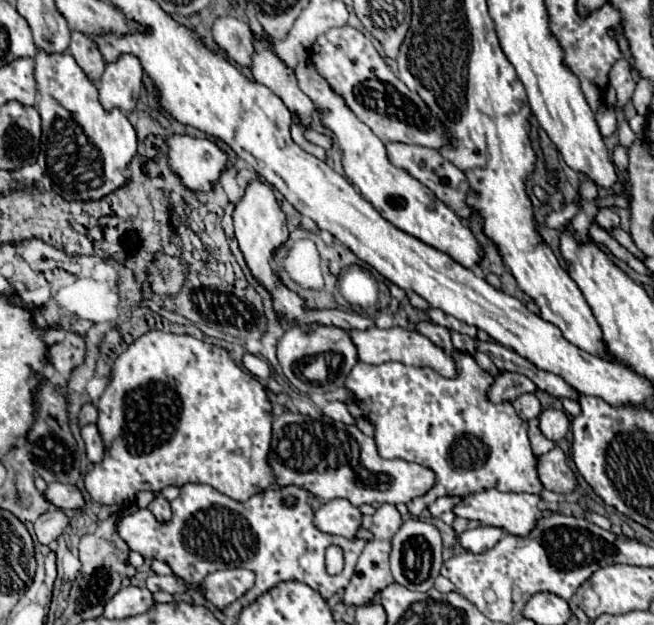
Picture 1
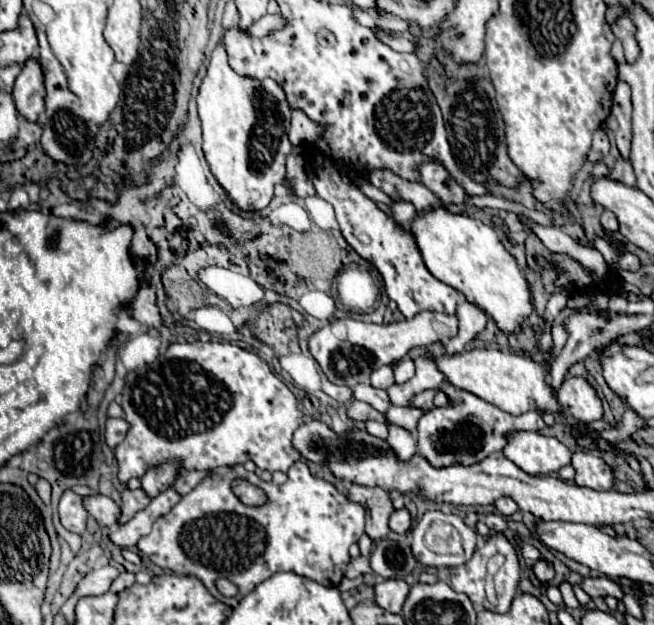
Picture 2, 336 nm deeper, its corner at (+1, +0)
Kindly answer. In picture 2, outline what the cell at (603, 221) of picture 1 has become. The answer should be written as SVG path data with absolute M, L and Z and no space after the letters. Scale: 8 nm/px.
M604 211L602 217L600 217L600 223L602 223L602 229L606 233L616 233L618 231L618 219L614 217L612 211Z

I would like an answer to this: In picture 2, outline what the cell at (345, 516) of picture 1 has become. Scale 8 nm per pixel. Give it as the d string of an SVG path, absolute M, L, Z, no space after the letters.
M350 485L350 499L360 503L364 509L368 509L368 523L366 533L378 541L384 539L390 533L388 519L394 511L390 493L380 487L364 487L364 485Z

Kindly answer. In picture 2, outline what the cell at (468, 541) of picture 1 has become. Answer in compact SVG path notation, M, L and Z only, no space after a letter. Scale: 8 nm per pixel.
M426 511L424 517L412 527L412 555L426 567L456 567L466 563L476 549L478 535L458 517L442 511Z

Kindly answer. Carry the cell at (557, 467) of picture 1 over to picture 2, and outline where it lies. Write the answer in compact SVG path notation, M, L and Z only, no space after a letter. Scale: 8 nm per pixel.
M576 451L572 467L576 469L576 485L590 487L594 491L610 491L614 487L614 469L602 457L588 451Z

